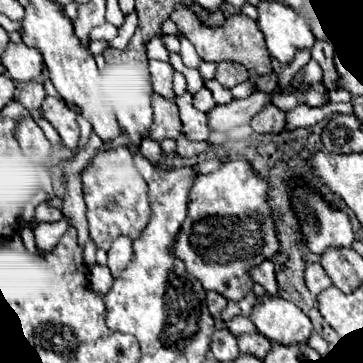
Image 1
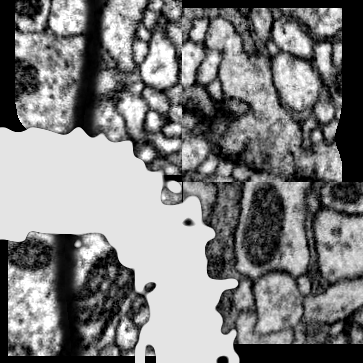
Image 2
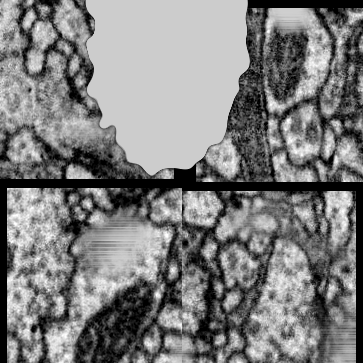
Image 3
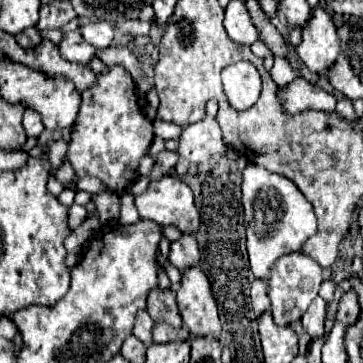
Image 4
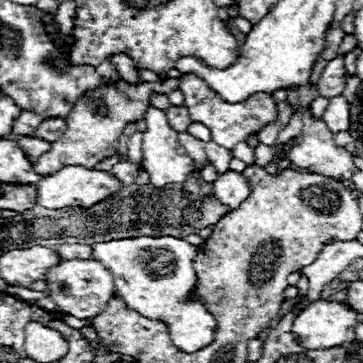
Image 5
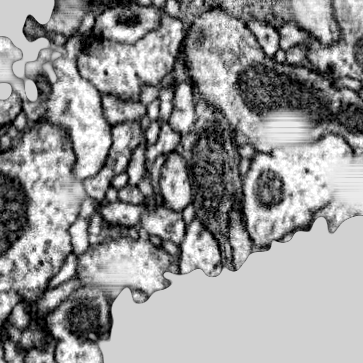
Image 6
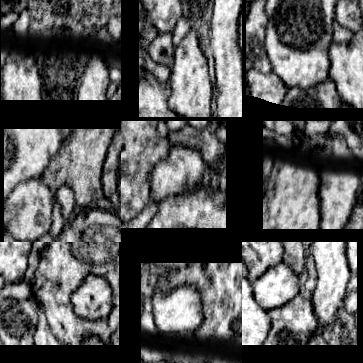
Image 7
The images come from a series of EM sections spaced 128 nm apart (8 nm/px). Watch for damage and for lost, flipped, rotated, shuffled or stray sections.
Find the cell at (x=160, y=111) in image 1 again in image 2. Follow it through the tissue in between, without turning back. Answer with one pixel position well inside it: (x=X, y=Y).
(x=158, y=102)

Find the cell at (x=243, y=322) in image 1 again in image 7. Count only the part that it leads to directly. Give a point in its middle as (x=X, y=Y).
(x=146, y=100)

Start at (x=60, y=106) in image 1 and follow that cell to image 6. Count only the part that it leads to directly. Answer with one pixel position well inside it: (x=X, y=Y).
(x=55, y=20)

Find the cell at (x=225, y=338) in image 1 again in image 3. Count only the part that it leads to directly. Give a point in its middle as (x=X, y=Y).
(x=151, y=342)

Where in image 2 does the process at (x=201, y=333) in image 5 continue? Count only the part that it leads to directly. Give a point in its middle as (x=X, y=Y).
(x=275, y=192)

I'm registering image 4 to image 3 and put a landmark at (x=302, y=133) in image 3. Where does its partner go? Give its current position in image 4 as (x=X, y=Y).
(x=288, y=307)

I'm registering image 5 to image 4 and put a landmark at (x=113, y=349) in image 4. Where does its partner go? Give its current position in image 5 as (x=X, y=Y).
(x=20, y=101)

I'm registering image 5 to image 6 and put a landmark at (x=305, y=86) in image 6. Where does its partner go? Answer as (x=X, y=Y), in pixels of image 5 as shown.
(x=265, y=306)

